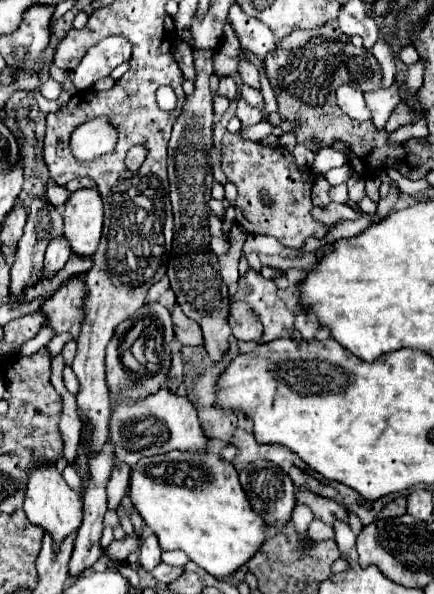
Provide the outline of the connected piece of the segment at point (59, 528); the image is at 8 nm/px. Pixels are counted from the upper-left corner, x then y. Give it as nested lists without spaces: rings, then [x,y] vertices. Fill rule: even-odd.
[[[35,462],[35,466],[29,468],[27,478],[27,490],[25,490],[25,514],[31,524],[43,526],[45,532],[49,532],[59,544],[67,534],[71,534],[75,528],[81,526],[83,520],[83,502],[79,500],[79,494],[67,486],[61,472],[55,468],[55,464],[47,462]]]

